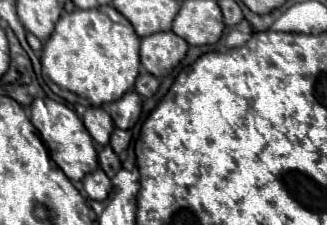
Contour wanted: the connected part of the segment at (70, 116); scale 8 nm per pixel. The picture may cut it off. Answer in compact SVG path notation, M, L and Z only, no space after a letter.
M35 98L31 104L31 122L37 128L37 132L41 134L43 142L49 150L49 156L65 172L67 178L81 180L85 174L89 174L97 168L97 152L95 152L93 140L87 134L79 116L69 106L55 102L51 98Z

